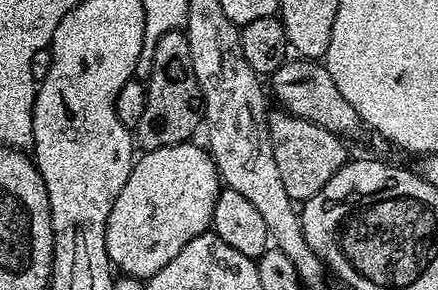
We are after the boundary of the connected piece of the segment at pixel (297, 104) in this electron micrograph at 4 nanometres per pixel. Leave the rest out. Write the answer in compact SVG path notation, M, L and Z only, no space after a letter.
M288 60L275 74L270 75L270 93L280 107L301 120L309 120L331 134L348 136L361 130L359 111L343 93L336 78L329 76L326 65L315 60Z

